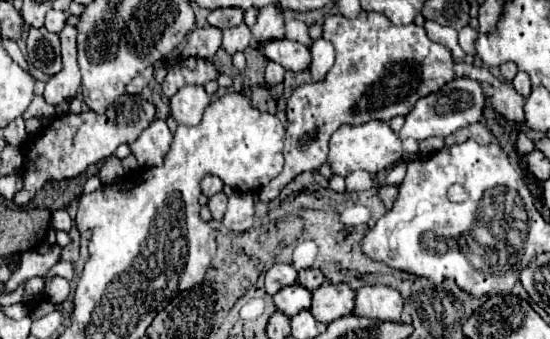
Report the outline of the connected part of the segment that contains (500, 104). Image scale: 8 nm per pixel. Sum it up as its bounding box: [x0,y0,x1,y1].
[453,62,525,122]

